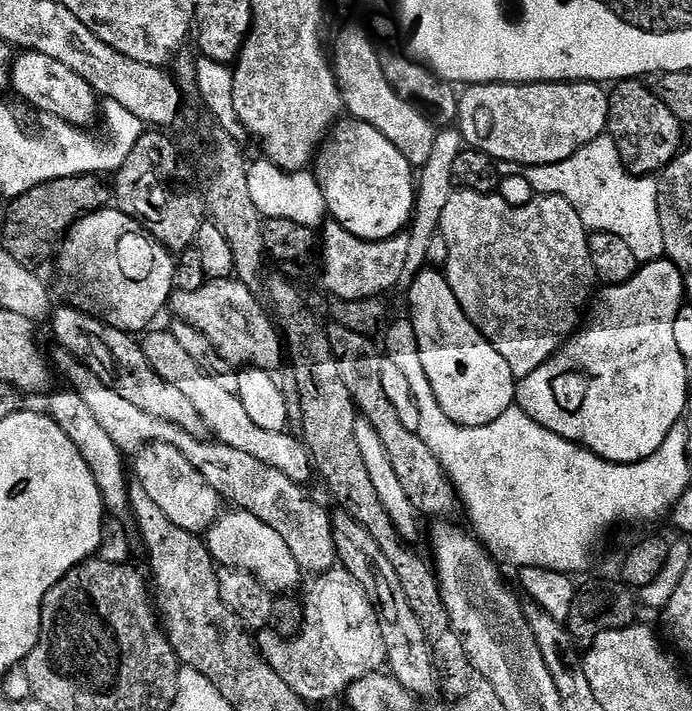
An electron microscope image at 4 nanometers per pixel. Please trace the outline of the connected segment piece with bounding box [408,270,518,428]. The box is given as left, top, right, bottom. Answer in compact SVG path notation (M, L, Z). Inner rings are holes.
M421 270L415 273L412 289L408 292L408 304L412 307L410 319L416 331L416 341L422 358L422 370L426 370L426 378L438 398L438 406L454 422L462 426L486 426L508 408L516 404L516 386L518 377L506 366L506 358L494 350L494 346L470 322L470 318L462 310L458 298L454 298L454 290L450 290L448 277L440 270Z

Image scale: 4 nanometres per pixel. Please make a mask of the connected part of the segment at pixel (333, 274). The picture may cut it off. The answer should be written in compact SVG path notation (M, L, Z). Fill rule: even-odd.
M328 222L322 228L322 276L333 297L342 300L364 300L383 297L400 279L406 276L406 256L410 236L401 234L385 240L363 240L350 234L341 224Z

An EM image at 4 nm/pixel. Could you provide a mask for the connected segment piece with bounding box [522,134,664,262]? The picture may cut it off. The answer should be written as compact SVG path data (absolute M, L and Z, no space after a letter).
M611 136L594 138L594 142L582 146L562 162L525 167L522 175L537 194L566 198L578 210L578 218L582 218L589 233L618 234L638 262L664 256L662 222L658 218L659 183L652 176L633 176L628 172Z

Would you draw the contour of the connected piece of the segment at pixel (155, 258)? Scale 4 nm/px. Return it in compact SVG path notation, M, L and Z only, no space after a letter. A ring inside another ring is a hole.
M115 206L100 208L90 212L72 225L58 252L60 272L64 275L64 288L68 291L67 303L78 308L95 320L101 320L111 328L129 334L143 333L151 329L160 311L169 307L176 283L176 260L173 253L163 248L143 224L132 216L127 216Z

